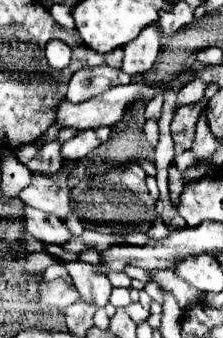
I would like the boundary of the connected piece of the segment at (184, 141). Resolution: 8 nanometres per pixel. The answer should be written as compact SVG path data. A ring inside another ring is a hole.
M198 101L194 105L178 107L178 111L174 115L174 121L172 121L172 141L176 145L182 145L184 149L192 147L194 127L196 127L196 121L198 121L204 105L206 105L206 101Z

